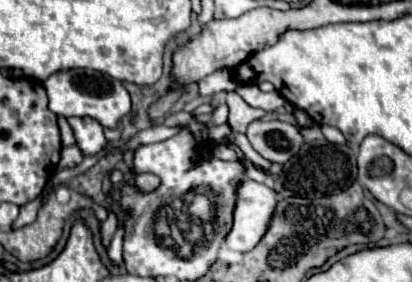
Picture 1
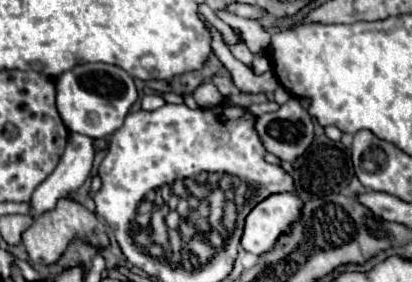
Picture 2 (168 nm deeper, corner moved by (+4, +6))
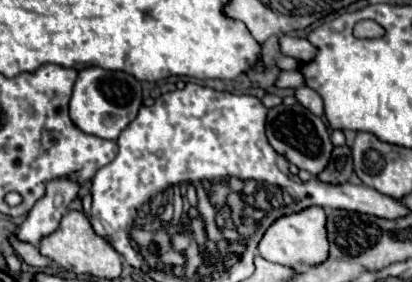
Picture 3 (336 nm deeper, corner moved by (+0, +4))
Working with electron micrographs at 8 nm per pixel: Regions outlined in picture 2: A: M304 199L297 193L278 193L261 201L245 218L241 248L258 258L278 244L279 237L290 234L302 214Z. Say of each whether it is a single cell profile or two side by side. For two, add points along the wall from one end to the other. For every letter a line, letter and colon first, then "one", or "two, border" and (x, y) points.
A: one

